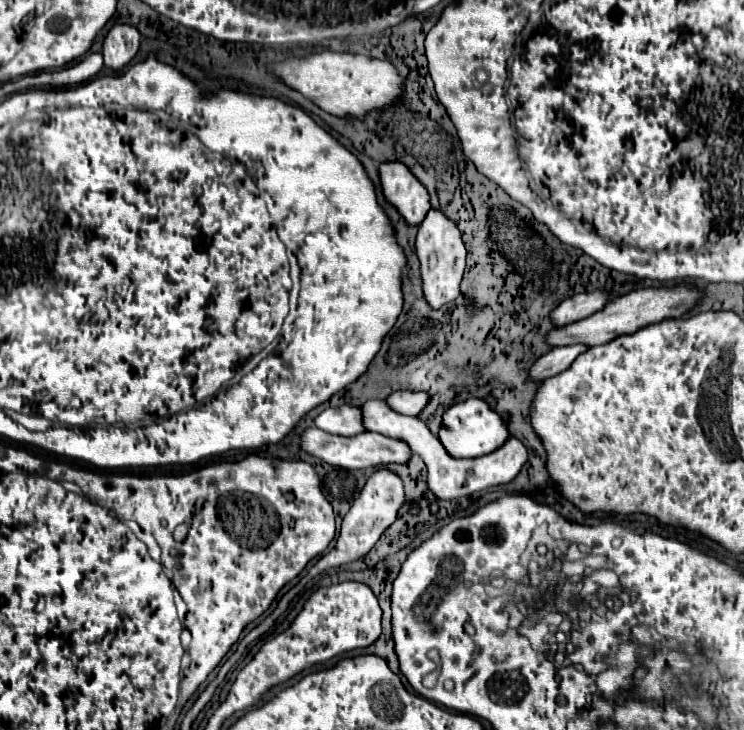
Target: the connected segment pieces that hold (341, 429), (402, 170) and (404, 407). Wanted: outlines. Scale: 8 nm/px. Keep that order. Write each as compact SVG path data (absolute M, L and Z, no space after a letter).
M344 404L340 408L326 408L314 424L322 428L324 432L338 434L338 436L356 436L364 432L364 422L362 422L362 408Z
M382 162L380 180L388 202L398 208L406 222L410 226L420 224L430 210L430 196L408 166L402 162Z
M400 390L400 392L392 392L388 396L388 402L400 414L418 416L426 408L426 404L430 402L430 394L428 392L408 392L408 390Z

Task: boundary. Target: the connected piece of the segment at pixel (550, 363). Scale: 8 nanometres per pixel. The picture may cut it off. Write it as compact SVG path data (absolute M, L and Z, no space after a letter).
M572 344L572 346L562 346L562 348L554 348L552 352L548 352L544 358L536 360L536 364L530 370L530 376L534 380L544 380L550 376L556 376L564 370L568 370L572 366L572 362L584 354L586 350L590 350L590 346L584 344Z

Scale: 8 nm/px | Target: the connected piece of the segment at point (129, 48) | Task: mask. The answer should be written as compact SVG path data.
M116 24L104 38L104 46L102 46L104 64L112 70L122 70L136 56L140 40L142 36L134 26Z

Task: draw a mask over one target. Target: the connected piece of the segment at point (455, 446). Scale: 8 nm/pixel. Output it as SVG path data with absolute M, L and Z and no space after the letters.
M468 398L466 402L454 404L442 420L442 428L438 432L440 442L448 450L448 454L456 458L474 458L474 456L484 456L486 452L498 450L508 438L510 432L506 430L506 422L502 416L482 398Z

